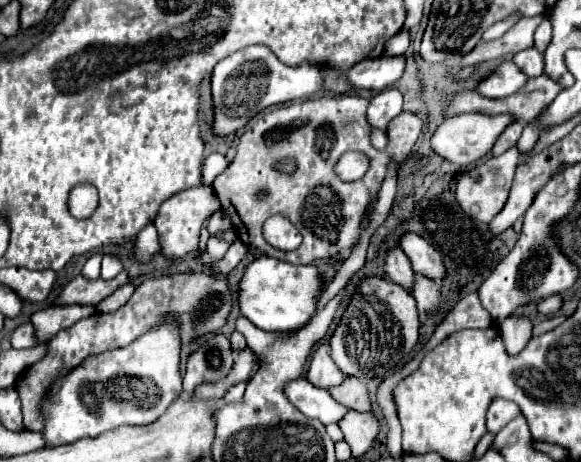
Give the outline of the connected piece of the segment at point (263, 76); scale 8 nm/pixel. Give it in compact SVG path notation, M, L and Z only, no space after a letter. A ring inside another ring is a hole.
M250 45L242 51L232 53L216 65L212 71L212 99L214 99L214 127L212 131L220 137L232 135L242 129L254 115L270 105L288 103L294 99L312 97L324 91L326 67L312 61L300 65L284 65L266 45Z

